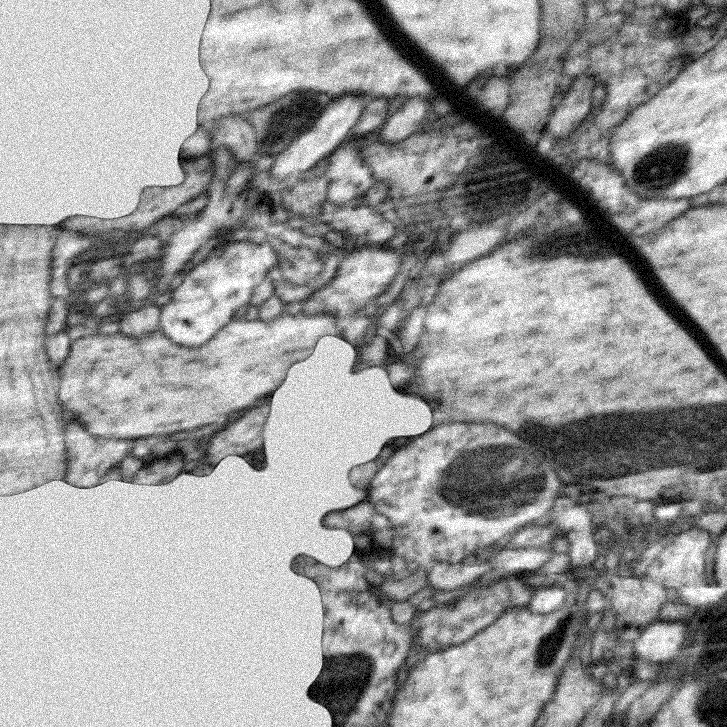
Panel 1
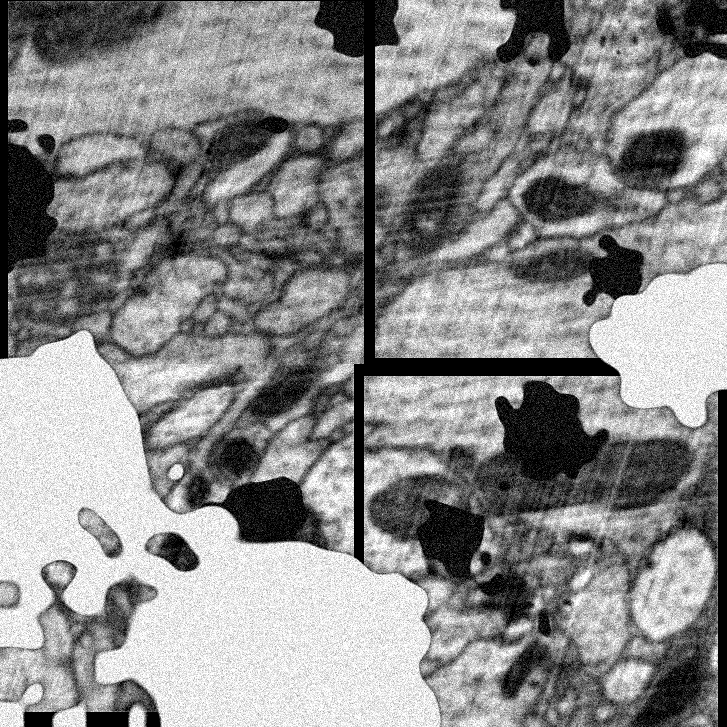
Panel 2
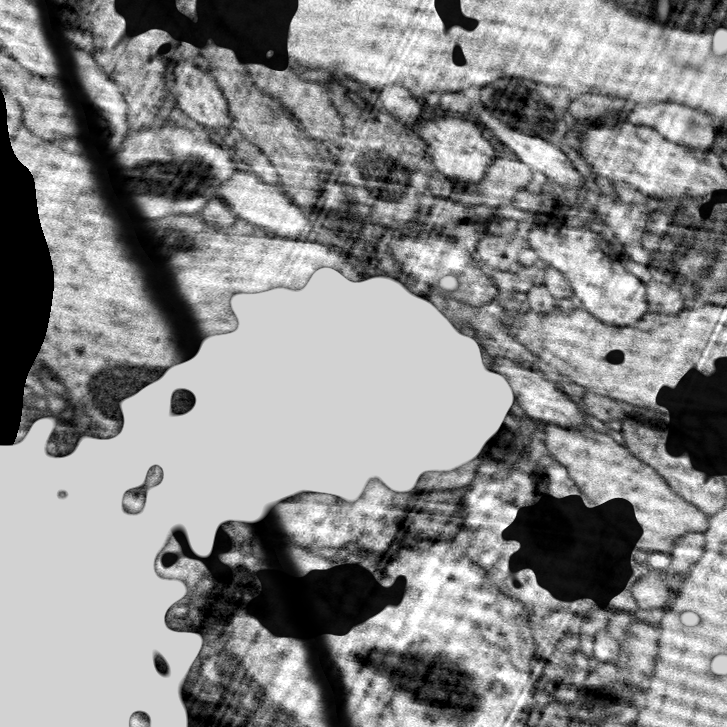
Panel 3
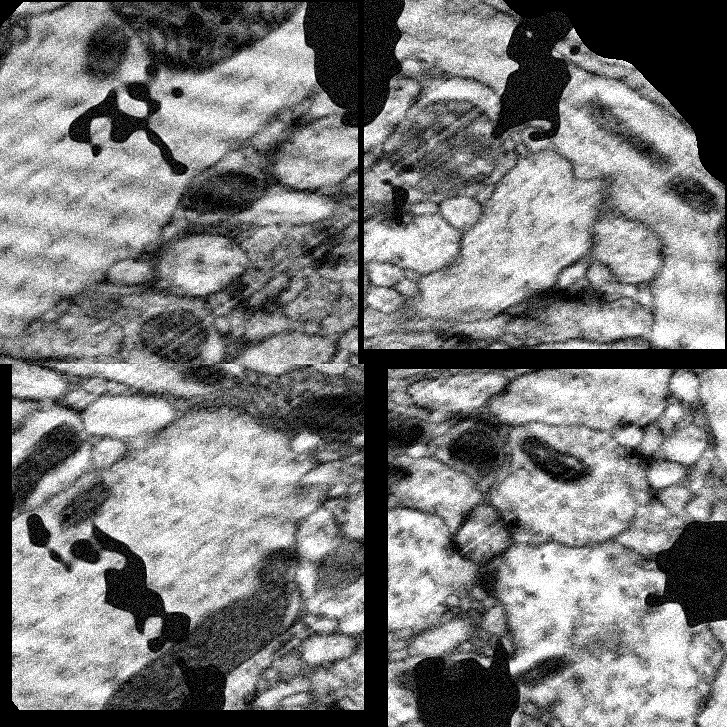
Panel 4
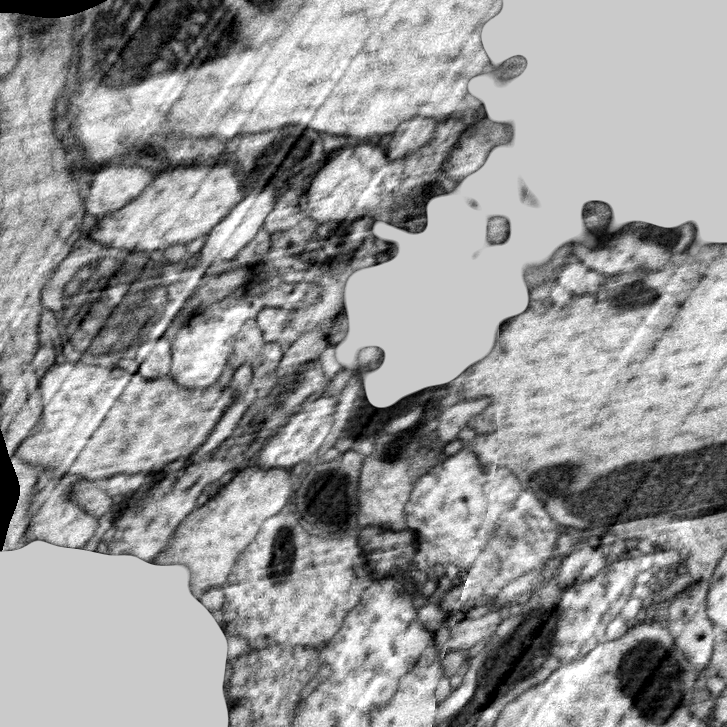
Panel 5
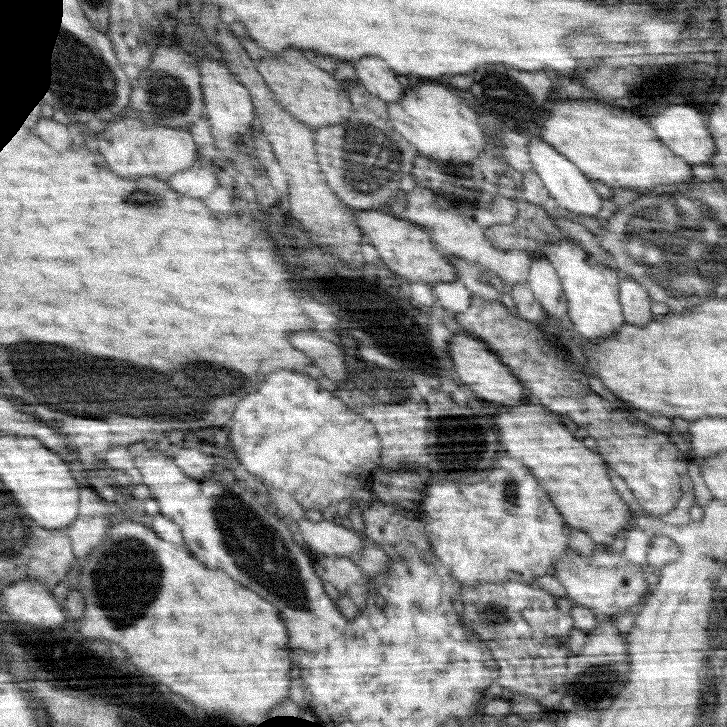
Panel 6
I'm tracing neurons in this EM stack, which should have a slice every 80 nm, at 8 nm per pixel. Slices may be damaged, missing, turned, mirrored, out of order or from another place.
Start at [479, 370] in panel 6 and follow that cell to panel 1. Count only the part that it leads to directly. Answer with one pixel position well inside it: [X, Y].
[251, 432]

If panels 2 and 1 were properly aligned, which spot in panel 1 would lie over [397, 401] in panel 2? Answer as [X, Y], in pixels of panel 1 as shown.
[471, 373]

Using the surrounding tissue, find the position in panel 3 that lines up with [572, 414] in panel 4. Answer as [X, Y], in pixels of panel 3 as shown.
[591, 488]

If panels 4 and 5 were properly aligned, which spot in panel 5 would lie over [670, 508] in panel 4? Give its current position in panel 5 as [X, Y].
[239, 677]

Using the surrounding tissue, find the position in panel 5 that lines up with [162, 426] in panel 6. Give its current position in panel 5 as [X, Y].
[623, 523]

